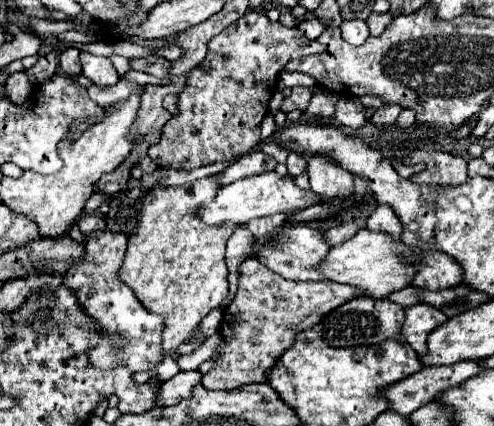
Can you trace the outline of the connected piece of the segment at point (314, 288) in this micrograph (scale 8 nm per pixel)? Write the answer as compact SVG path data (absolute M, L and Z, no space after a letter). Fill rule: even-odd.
M249 257L247 261L241 263L241 277L239 277L239 289L233 299L233 303L223 311L221 319L221 345L217 349L219 361L217 365L203 375L203 387L205 389L239 389L241 385L247 383L267 383L267 375L273 369L275 361L289 349L289 345L295 345L297 335L313 325L317 325L327 313L337 309L339 305L347 303L347 299L357 299L357 297L367 297L367 293L351 287L351 285L341 285L333 281L289 281L285 277L279 277L279 273L271 273L263 263L259 263L257 257Z

